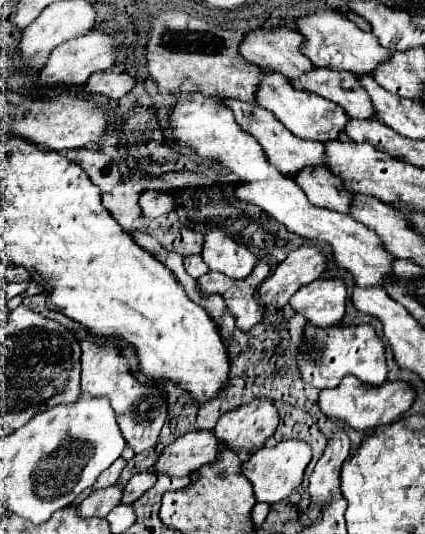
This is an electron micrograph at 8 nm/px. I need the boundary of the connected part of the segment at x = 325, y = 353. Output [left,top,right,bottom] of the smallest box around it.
[296,321,386,389]

